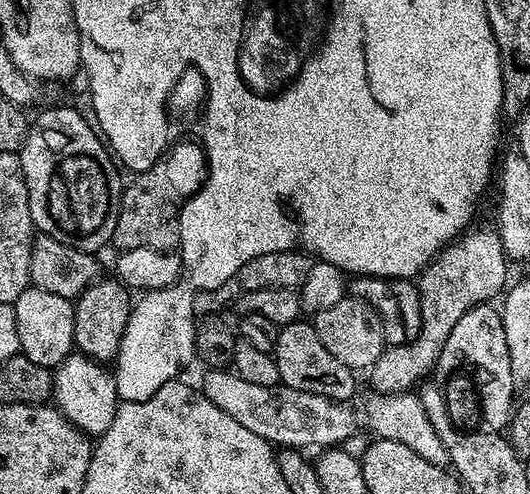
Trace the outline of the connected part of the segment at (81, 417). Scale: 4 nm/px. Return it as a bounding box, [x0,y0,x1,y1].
[52,353,120,436]

